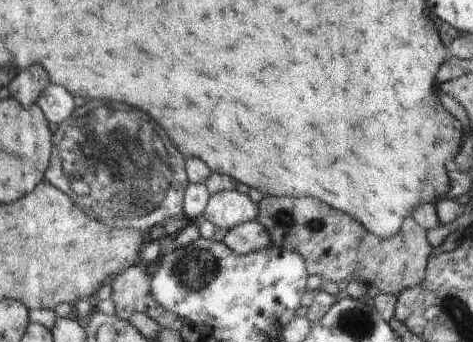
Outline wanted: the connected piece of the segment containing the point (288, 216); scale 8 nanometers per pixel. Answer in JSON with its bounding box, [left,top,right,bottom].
[256,197,432,295]

